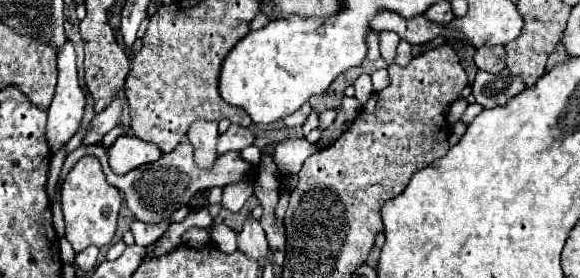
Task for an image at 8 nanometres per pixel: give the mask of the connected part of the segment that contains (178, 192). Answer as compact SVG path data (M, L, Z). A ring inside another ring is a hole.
M181 142L173 152L163 154L155 162L135 168L135 170L127 172L125 176L113 174L111 168L107 166L107 160L101 164L103 164L103 172L107 176L107 182L123 194L131 214L137 220L147 222L147 224L157 224L157 222L169 220L169 216L175 210L179 210L183 204L187 204L195 192L213 188L213 186L227 186L227 184L241 182L251 170L251 166L241 158L239 152L225 152L217 157L211 169L201 170L193 162L193 146L189 142Z

